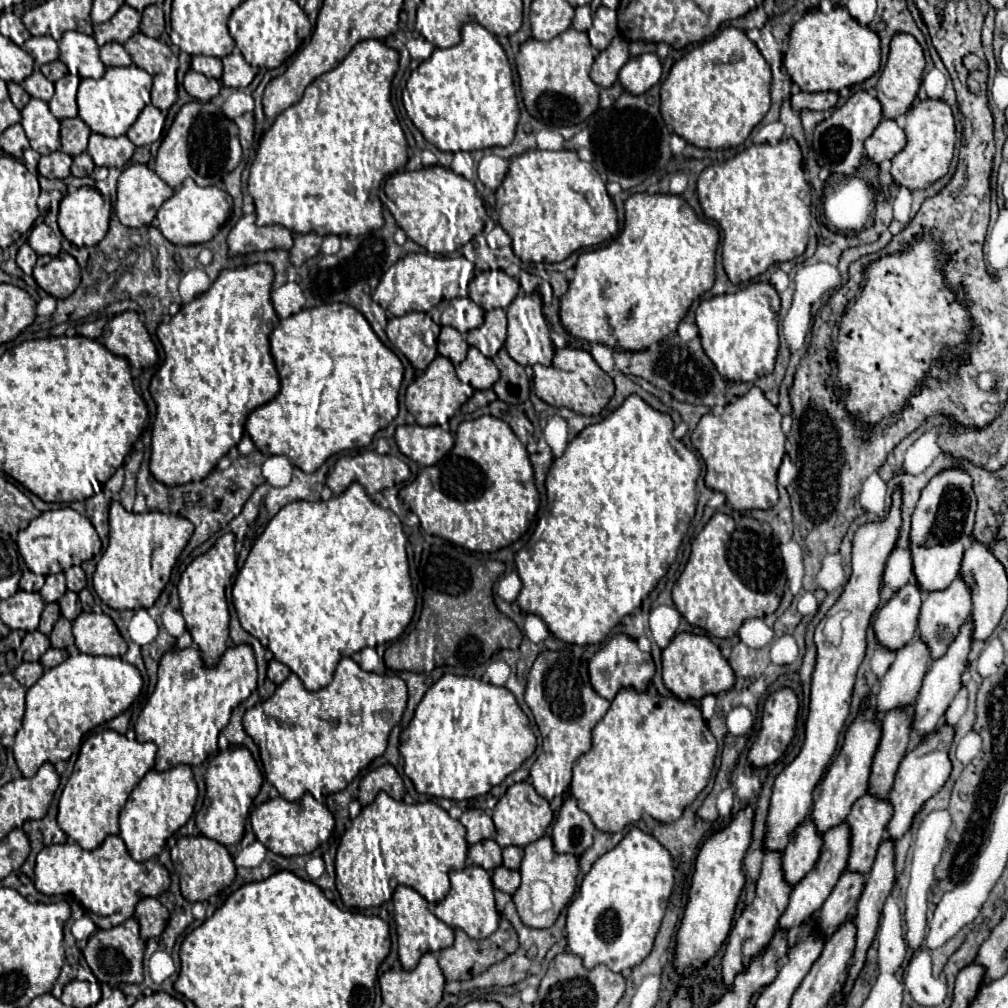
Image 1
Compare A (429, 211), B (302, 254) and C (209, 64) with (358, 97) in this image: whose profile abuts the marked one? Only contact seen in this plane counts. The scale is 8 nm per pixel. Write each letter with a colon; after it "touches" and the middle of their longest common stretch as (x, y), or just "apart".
A: touches (379, 197)
B: touches (308, 233)
C: apart

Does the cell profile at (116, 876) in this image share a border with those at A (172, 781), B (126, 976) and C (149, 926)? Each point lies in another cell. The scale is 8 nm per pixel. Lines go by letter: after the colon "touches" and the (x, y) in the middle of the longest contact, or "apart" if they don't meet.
A: touches (131, 854)
B: touches (115, 925)
C: touches (142, 899)

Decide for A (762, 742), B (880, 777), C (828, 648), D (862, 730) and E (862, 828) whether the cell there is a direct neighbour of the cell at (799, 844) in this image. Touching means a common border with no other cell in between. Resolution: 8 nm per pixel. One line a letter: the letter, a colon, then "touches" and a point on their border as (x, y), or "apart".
A: apart
B: apart
C: touches (793, 833)
D: touches (815, 826)
E: apart

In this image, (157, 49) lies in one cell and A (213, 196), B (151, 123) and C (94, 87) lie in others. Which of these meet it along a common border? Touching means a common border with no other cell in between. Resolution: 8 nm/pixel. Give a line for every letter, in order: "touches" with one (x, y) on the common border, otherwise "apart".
A: apart
B: touches (158, 108)
C: touches (147, 73)

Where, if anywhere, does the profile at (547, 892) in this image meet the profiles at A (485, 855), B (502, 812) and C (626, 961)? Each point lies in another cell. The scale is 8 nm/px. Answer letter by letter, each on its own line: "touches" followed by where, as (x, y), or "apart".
A: apart
B: touches (534, 841)
C: touches (572, 899)

